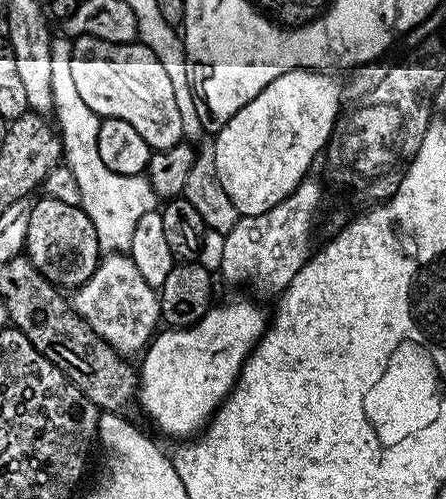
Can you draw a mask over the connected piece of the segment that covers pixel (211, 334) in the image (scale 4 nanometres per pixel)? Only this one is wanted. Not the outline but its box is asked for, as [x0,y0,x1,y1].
[139,298,267,440]

